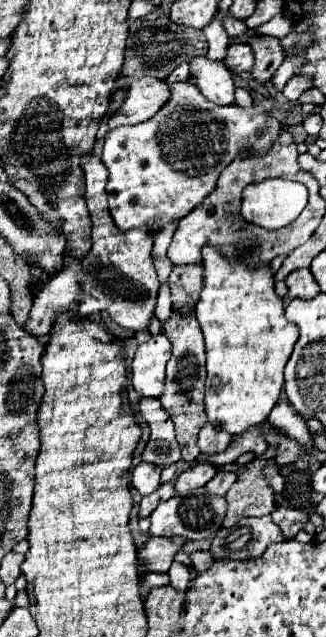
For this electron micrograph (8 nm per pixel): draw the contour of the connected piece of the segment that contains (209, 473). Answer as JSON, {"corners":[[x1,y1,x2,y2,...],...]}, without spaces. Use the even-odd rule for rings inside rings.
{"corners":[[196,463,194,467,186,469,184,473,178,475,174,487,176,487,176,493,180,495,186,495,190,493,192,489,198,489,198,487,204,487,214,475,216,475,216,467,212,463]]}

